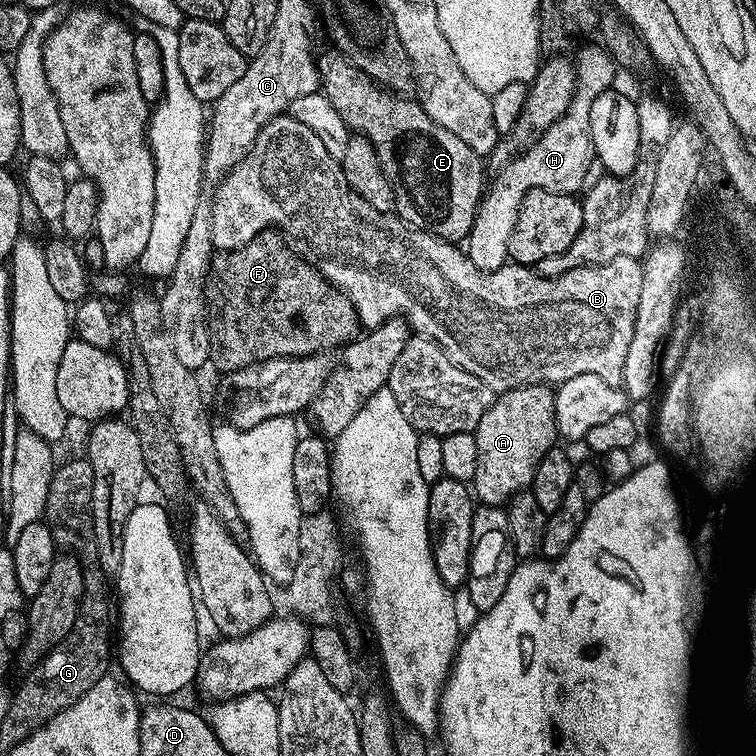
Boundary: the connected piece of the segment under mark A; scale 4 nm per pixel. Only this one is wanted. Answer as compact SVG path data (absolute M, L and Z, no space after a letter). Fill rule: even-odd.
M537 382L499 393L482 414L475 434L478 470L470 481L475 499L484 504L507 505L514 493L531 485L538 462L557 443L555 391L547 383Z

